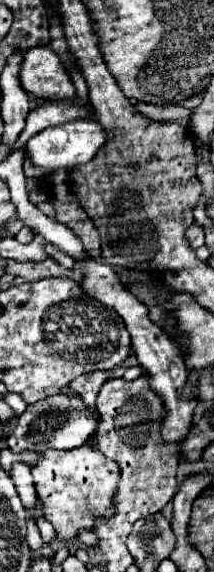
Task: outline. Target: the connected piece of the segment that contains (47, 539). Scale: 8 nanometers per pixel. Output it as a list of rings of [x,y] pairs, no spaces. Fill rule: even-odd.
[[[37,504],[37,512],[39,512],[39,522],[37,522],[37,526],[39,526],[39,532],[41,532],[41,536],[43,536],[43,542],[45,542],[45,546],[51,546],[51,544],[53,544],[53,538],[55,538],[55,530],[53,530],[53,526],[43,518],[41,504]]]

